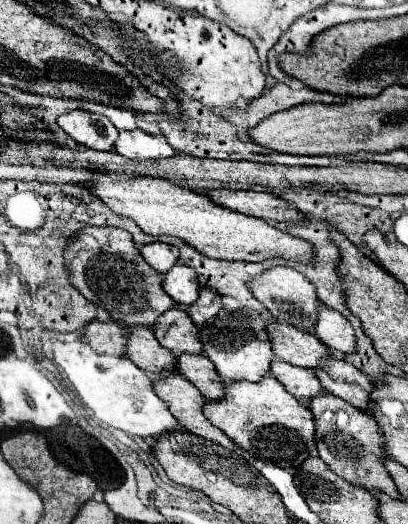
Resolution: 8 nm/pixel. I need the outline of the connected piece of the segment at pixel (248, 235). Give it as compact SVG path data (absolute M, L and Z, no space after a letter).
M101 173L101 177L95 183L89 183L87 187L117 215L133 219L145 233L175 235L191 243L191 247L195 247L199 253L209 255L213 259L243 259L261 263L267 259L281 257L309 265L315 263L317 257L309 241L293 237L291 233L285 233L263 219L221 207L213 203L209 197L189 191L187 187L173 185L165 179L125 177L115 181L111 175Z

